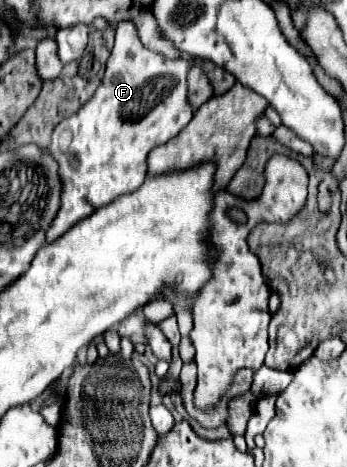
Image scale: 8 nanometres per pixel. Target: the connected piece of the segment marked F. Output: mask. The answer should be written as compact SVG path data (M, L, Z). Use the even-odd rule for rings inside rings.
M129 23L117 25L115 47L107 61L107 71L93 93L93 97L73 115L65 117L51 135L49 151L59 163L59 173L63 179L61 209L47 233L47 243L59 239L67 229L95 209L111 203L123 193L135 191L147 177L147 155L153 147L167 143L177 137L179 131L189 123L189 99L187 99L187 71L191 69L189 61L183 57L167 59L161 53L153 53L141 45L135 37L135 29Z

